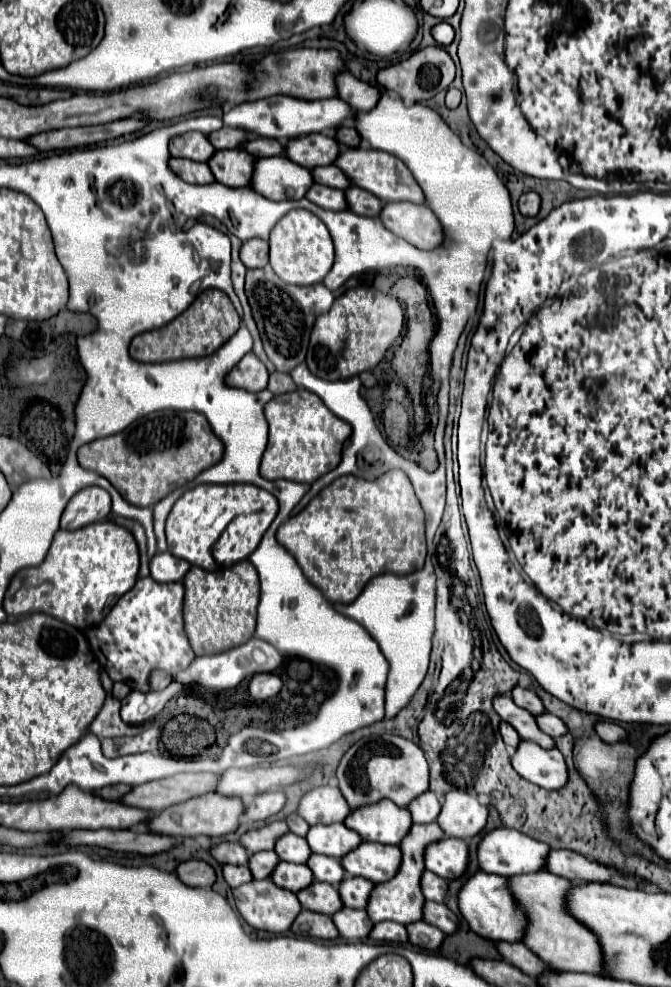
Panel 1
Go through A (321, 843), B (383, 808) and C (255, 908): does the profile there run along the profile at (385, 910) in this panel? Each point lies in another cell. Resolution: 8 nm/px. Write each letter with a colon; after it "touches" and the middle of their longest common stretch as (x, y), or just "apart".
A: apart
B: touches (404, 835)
C: apart

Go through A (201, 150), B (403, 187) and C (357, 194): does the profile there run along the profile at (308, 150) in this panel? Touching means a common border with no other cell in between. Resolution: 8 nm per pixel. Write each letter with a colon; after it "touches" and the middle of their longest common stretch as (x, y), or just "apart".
A: apart
B: touches (337, 156)
C: apart

